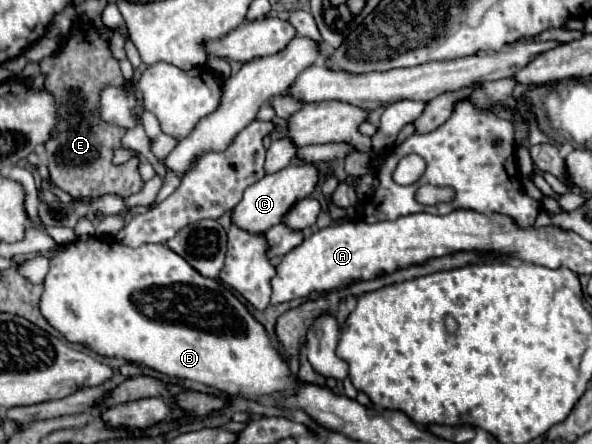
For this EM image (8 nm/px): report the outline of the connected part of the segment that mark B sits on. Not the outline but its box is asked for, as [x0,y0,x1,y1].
[40,237,292,397]

